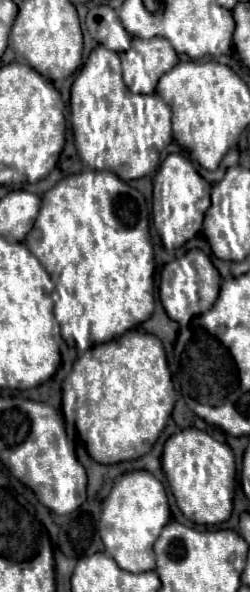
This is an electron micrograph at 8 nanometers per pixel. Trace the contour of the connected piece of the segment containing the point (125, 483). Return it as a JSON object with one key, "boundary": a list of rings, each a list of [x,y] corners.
{"boundary":[[[134,470],[126,472],[114,482],[108,498],[102,504],[102,518],[98,526],[106,552],[116,560],[116,564],[122,570],[138,574],[154,570],[156,560],[152,544],[160,536],[168,520],[170,520],[170,508],[162,482],[146,470]]]}

